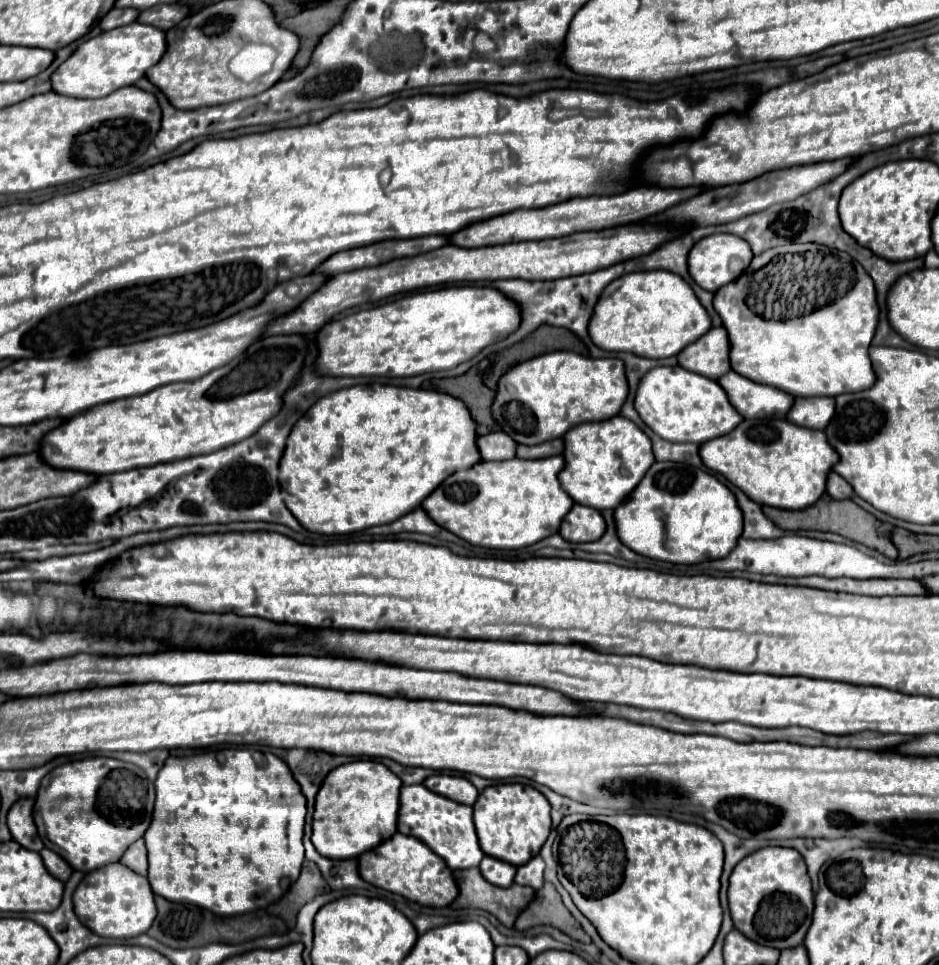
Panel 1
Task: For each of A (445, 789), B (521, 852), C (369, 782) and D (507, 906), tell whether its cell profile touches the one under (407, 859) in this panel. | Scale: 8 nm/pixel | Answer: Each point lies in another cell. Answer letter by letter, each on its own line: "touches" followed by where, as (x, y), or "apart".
A: apart
B: apart
C: touches (377, 846)
D: touches (456, 887)

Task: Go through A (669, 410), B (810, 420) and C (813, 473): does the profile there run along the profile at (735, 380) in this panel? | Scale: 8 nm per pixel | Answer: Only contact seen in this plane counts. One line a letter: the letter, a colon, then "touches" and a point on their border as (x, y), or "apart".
A: touches (730, 400)
B: touches (790, 407)
C: touches (765, 418)

